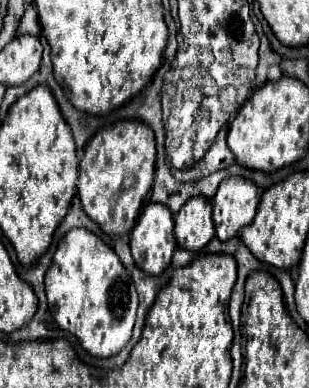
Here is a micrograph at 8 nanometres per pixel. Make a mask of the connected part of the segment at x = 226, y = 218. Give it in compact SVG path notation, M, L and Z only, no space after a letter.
M227 178L215 194L213 222L215 234L221 242L227 242L239 234L239 230L253 222L259 206L259 188L245 178Z

